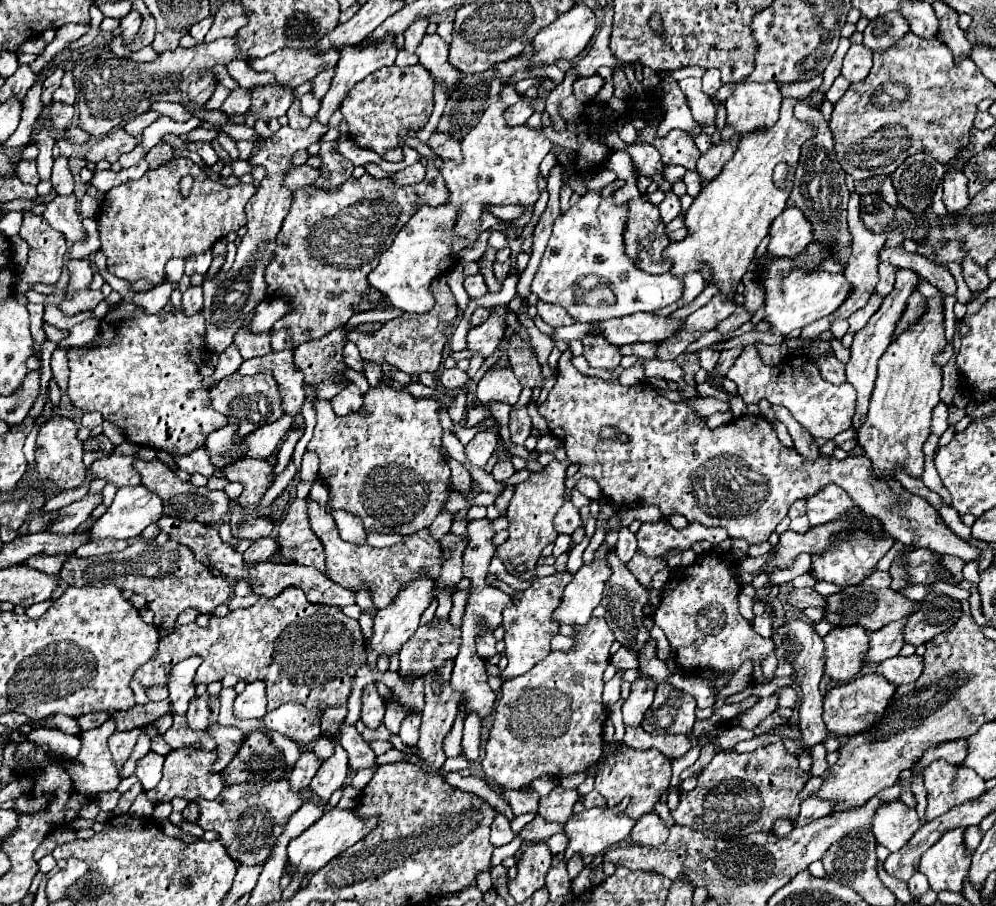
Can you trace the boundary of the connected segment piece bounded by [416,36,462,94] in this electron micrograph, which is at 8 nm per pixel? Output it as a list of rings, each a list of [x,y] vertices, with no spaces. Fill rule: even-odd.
[[[424,36],[416,48],[416,54],[420,58],[420,64],[432,72],[432,78],[436,82],[442,80],[448,88],[448,94],[452,94],[462,74],[448,62],[448,44],[440,36]]]

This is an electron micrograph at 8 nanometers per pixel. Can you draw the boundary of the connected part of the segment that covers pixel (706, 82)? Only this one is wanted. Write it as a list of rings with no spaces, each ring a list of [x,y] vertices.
[[[706,70],[706,74],[702,76],[702,92],[706,96],[714,96],[722,86],[722,80],[720,80],[720,72],[718,70]]]

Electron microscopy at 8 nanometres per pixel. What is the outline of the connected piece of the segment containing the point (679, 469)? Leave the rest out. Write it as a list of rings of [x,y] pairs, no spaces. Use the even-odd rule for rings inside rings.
[[[560,358],[558,370],[556,370],[556,384],[554,384],[554,388],[550,390],[548,400],[538,408],[538,412],[546,418],[552,436],[556,436],[558,440],[564,440],[566,454],[568,454],[570,462],[580,462],[578,472],[576,472],[572,478],[566,478],[565,489],[568,494],[574,490],[574,484],[576,484],[578,478],[590,476],[590,478],[594,478],[594,480],[598,482],[598,486],[602,488],[602,494],[608,496],[608,498],[612,498],[618,506],[636,506],[638,502],[642,502],[642,504],[656,504],[656,506],[662,510],[664,516],[670,516],[670,512],[678,512],[678,514],[682,514],[688,522],[700,522],[700,524],[704,524],[704,526],[722,526],[722,528],[728,530],[730,538],[744,538],[744,540],[748,540],[750,544],[756,544],[756,542],[768,540],[768,536],[774,532],[774,528],[776,528],[776,526],[780,524],[780,520],[788,514],[788,508],[790,508],[796,500],[800,500],[800,498],[806,498],[806,500],[808,500],[810,496],[818,494],[824,486],[828,486],[828,484],[838,484],[840,488],[844,488],[844,490],[850,494],[850,498],[852,498],[852,500],[854,500],[868,516],[872,516],[874,520],[878,520],[878,522],[882,524],[884,532],[892,534],[898,542],[902,542],[902,544],[906,544],[906,546],[912,546],[912,548],[930,548],[930,550],[934,550],[934,552],[938,552],[938,554],[950,554],[950,556],[962,558],[964,562],[972,562],[972,560],[978,560],[978,558],[980,558],[980,550],[978,550],[976,546],[970,546],[970,544],[964,542],[962,538],[958,538],[958,536],[942,522],[942,518],[936,514],[936,510],[934,510],[924,498],[910,494],[896,478],[888,478],[888,480],[872,478],[872,462],[868,462],[868,458],[856,456],[856,458],[838,460],[838,458],[834,458],[834,456],[828,456],[828,458],[822,456],[822,458],[816,458],[816,460],[806,460],[806,458],[802,458],[796,450],[784,448],[784,446],[780,444],[778,436],[776,436],[774,426],[772,426],[766,418],[762,418],[762,416],[750,416],[750,414],[746,414],[746,416],[742,416],[742,418],[732,420],[730,424],[724,424],[724,426],[718,426],[718,428],[708,428],[708,426],[706,426],[706,418],[700,416],[700,414],[698,414],[692,406],[688,406],[686,402],[670,402],[668,398],[656,394],[656,390],[654,390],[650,384],[622,386],[618,380],[600,380],[600,378],[584,376],[584,374],[580,374],[580,372],[572,366],[572,362],[570,362],[568,358]],[[604,426],[614,426],[614,428],[618,428],[622,434],[626,434],[626,442],[600,442],[600,436],[598,436],[598,434],[600,434],[600,428],[604,428]]]

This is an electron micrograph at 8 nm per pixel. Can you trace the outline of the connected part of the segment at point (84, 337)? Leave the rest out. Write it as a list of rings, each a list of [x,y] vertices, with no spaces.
[[[96,317],[76,324],[69,336],[57,344],[57,348],[73,347],[92,341],[98,334],[99,320]]]

